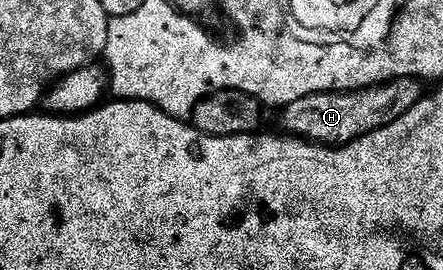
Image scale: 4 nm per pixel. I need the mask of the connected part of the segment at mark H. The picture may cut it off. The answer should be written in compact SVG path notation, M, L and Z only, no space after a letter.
M402 78L378 83L376 88L359 88L355 92L316 92L299 102L291 102L280 109L281 124L286 133L298 140L309 140L313 144L340 146L363 138L391 122L403 118L411 106L415 106L423 95L422 81Z

